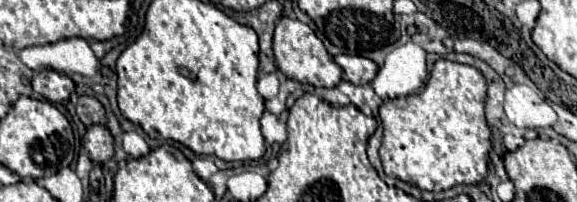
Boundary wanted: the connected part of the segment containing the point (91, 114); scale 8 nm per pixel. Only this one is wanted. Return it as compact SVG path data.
M79 96L77 102L77 116L79 120L89 128L93 124L97 126L105 126L105 108L101 106L101 102L93 96Z

